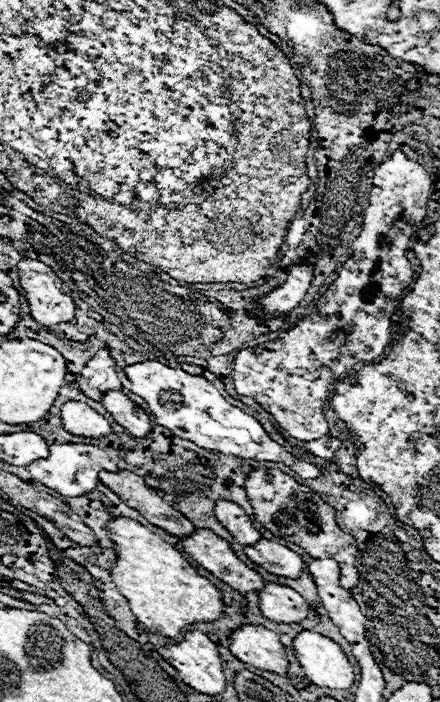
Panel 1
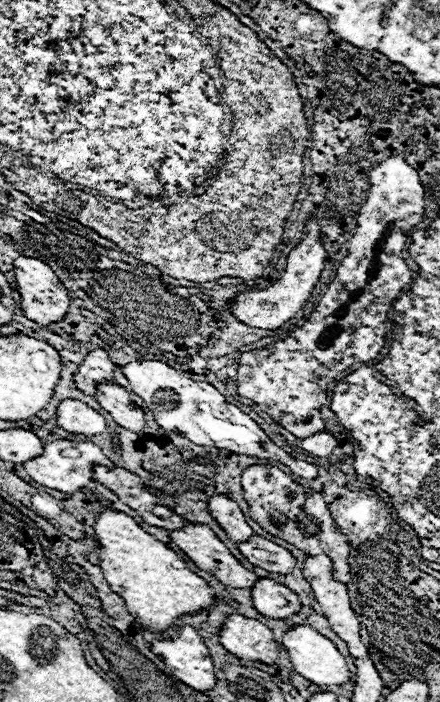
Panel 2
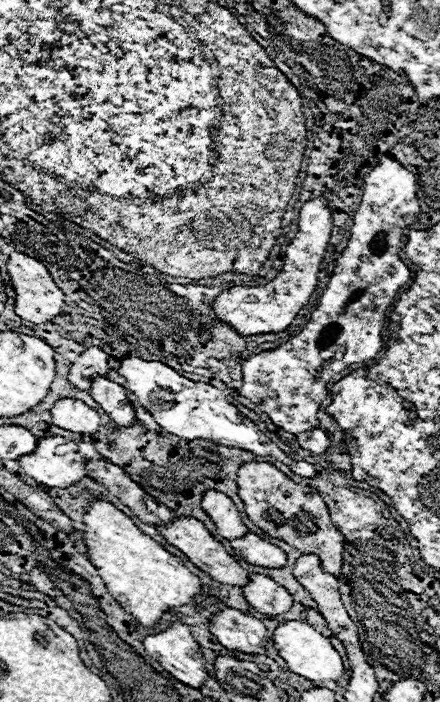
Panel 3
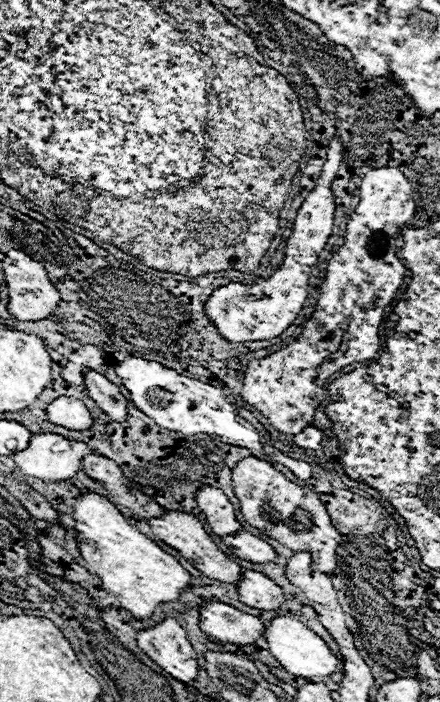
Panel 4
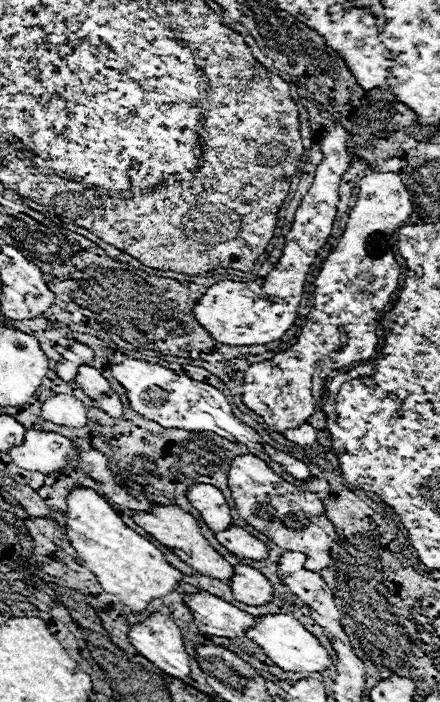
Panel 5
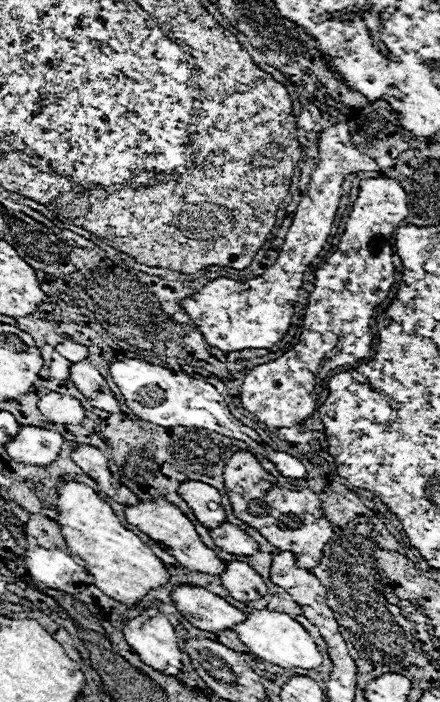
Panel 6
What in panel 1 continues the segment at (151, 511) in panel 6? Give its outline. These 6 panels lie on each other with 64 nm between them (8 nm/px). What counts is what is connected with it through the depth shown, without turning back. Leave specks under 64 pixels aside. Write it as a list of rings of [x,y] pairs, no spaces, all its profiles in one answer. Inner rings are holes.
[[[198,528],[192,536],[182,538],[186,552],[216,578],[236,588],[238,592],[260,592],[264,578],[248,568],[230,548],[230,544],[210,530]]]

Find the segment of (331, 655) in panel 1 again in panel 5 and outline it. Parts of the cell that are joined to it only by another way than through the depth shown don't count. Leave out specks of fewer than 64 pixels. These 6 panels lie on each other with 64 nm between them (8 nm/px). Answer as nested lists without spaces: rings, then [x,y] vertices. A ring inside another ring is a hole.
[[[266,614],[266,616],[258,618],[258,624],[254,628],[250,628],[246,636],[252,638],[264,650],[264,654],[270,656],[270,660],[286,672],[308,672],[308,674],[312,674],[312,672],[324,672],[334,664],[330,660],[330,654],[326,652],[326,648],[320,644],[320,640],[314,634],[310,634],[290,614]]]

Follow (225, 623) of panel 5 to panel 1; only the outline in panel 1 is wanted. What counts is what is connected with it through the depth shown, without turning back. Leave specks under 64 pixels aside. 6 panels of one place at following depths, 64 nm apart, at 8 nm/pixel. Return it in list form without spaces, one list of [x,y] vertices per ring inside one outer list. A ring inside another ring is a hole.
[[[242,626],[240,630],[234,630],[228,638],[230,652],[260,670],[274,672],[278,676],[288,674],[288,660],[286,660],[286,648],[278,640],[278,636],[262,626]]]

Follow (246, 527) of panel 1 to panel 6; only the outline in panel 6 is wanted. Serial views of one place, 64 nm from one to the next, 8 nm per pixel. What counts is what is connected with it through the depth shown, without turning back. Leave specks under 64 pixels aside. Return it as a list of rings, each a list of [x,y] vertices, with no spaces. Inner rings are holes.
[[[186,480],[180,484],[178,494],[186,500],[186,504],[192,508],[194,516],[206,526],[206,528],[218,528],[226,522],[226,510],[222,508],[220,492],[204,482]]]

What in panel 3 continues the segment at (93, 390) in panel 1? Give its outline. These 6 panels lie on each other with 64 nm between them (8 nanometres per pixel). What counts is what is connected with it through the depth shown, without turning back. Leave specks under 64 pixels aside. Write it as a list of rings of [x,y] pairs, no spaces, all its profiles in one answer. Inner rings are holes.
[[[92,346],[88,350],[84,350],[78,360],[70,366],[68,372],[68,380],[76,386],[76,388],[84,388],[90,390],[92,386],[92,376],[108,376],[110,370],[110,362],[108,362],[108,354],[104,350],[100,350],[98,346]]]

